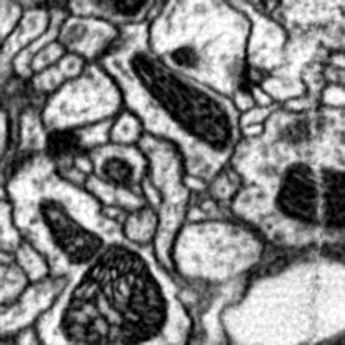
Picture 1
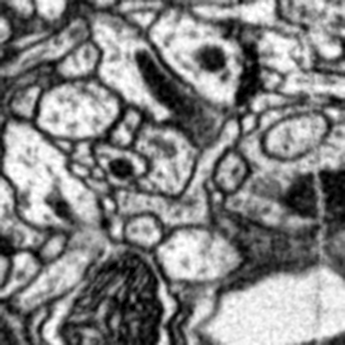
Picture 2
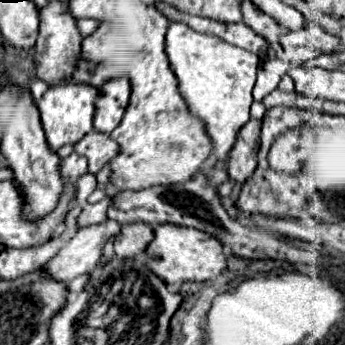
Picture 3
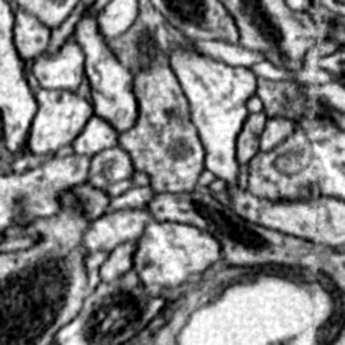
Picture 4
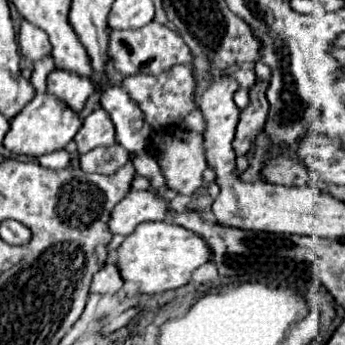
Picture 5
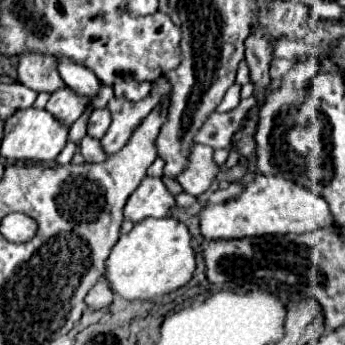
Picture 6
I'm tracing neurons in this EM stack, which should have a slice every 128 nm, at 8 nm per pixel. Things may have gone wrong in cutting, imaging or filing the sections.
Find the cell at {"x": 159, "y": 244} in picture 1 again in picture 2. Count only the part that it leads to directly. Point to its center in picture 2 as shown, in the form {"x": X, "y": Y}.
{"x": 172, "y": 157}

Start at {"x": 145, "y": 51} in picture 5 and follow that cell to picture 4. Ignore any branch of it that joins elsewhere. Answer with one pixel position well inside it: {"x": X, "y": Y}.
{"x": 236, "y": 56}

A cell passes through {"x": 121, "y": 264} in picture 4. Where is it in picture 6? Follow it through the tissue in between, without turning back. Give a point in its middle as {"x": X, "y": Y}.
{"x": 102, "y": 294}

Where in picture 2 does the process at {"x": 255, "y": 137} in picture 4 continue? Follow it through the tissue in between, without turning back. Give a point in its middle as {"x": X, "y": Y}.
{"x": 231, "y": 170}

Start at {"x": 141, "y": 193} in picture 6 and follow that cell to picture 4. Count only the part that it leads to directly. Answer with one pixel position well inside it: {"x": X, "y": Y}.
{"x": 110, "y": 230}

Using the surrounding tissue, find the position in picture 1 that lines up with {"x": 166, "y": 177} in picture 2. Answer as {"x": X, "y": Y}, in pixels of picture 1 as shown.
{"x": 162, "y": 172}

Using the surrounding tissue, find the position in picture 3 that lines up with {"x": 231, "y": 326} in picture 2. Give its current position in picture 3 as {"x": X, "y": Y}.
{"x": 241, "y": 318}

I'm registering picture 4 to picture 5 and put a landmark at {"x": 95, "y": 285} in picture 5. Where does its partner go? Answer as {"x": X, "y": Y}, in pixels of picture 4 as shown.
{"x": 95, "y": 284}

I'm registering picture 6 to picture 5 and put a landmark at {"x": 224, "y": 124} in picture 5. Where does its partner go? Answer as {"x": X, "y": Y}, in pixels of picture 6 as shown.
{"x": 226, "y": 123}

